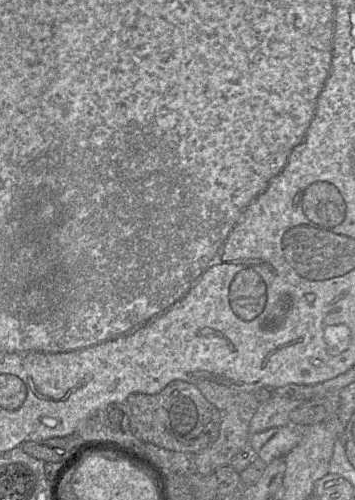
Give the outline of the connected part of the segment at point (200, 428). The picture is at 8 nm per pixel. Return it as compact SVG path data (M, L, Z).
M176 380L161 392L150 395L135 393L125 401L130 431L139 440L171 452L195 455L213 444L220 432L220 411L210 403L194 383Z

